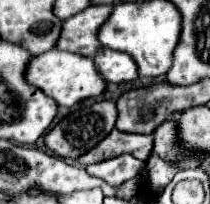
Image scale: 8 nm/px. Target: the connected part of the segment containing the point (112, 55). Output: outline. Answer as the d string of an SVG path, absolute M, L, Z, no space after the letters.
M98 49L98 53L94 55L94 63L106 83L124 83L138 77L134 61L126 53L118 53L112 49Z

